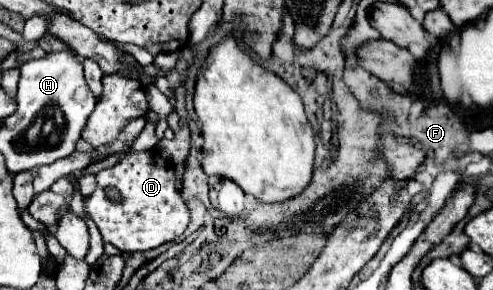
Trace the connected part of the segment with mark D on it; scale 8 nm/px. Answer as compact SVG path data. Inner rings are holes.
M155 150L135 152L133 156L123 156L115 166L97 172L95 180L97 181L97 188L85 202L87 210L91 219L95 220L95 224L99 226L103 240L115 244L123 252L145 252L145 250L157 248L157 246L161 246L165 242L171 242L173 238L181 236L183 230L189 224L189 208L181 200L181 196L175 188L175 170ZM107 188L115 188L121 196L124 196L124 204L112 203L107 196L107 192L105 192Z

